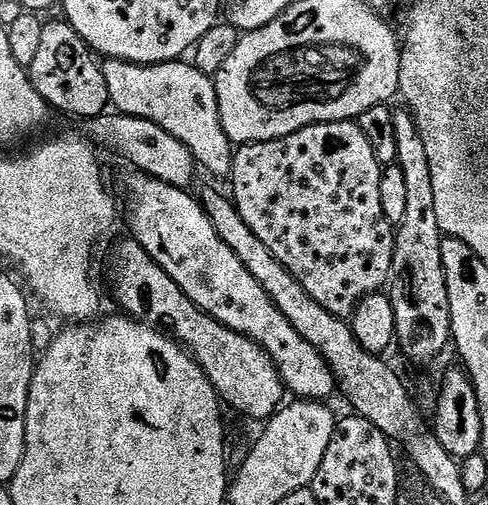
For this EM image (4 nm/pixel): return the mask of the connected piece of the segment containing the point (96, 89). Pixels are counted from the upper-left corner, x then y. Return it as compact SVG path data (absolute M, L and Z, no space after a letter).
M67 21L59 22L45 22L38 53L26 68L28 78L53 112L61 111L81 121L95 119L110 107L104 72L92 48L85 45L76 30Z

